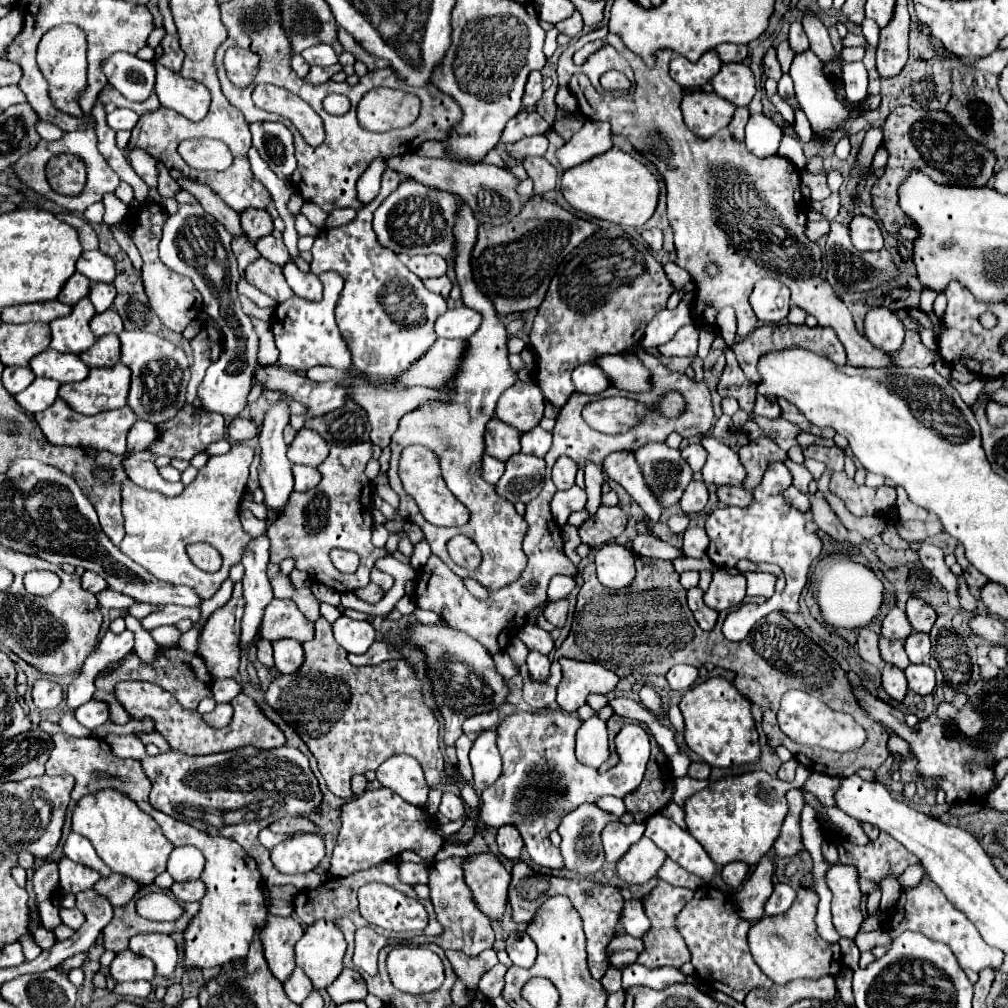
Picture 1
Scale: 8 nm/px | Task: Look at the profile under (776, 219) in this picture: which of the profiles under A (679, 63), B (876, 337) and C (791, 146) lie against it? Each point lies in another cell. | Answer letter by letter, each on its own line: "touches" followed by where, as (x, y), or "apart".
A: touches (671, 76)
B: touches (875, 346)
C: touches (786, 158)

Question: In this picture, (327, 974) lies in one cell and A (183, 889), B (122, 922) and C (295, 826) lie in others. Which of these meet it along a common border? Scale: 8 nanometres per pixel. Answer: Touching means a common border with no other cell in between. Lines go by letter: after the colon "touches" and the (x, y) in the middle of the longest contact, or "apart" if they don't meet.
A: apart
B: apart
C: apart

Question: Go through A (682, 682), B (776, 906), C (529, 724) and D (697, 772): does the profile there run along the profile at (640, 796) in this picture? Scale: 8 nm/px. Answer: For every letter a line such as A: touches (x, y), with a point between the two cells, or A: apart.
A: apart
B: apart
C: touches (644, 773)
D: apart

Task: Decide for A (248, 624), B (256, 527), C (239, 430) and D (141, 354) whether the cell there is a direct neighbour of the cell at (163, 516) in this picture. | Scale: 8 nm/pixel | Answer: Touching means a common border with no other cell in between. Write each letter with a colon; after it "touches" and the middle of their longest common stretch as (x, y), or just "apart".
A: touches (244, 550)
B: touches (242, 526)
C: touches (239, 442)
D: apart

